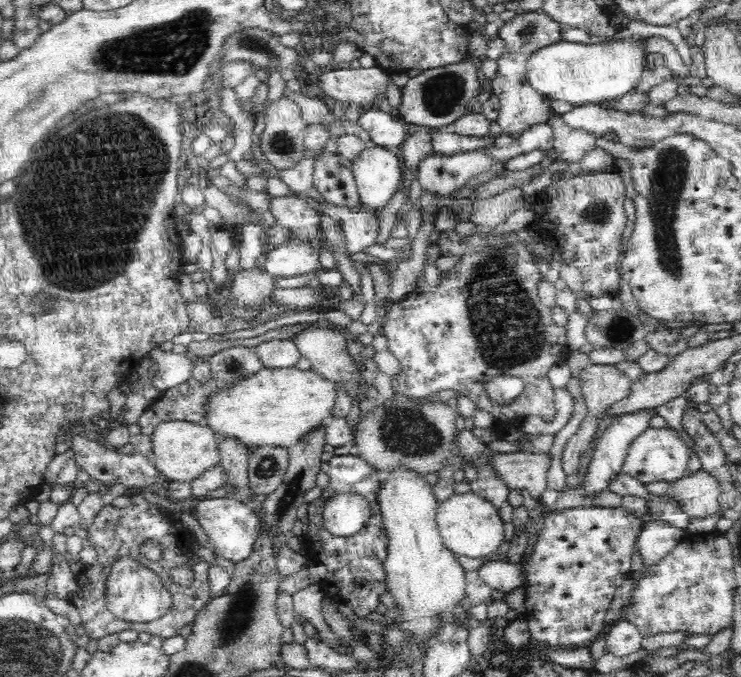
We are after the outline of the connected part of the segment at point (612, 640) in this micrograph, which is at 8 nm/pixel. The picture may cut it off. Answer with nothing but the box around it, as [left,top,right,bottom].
[604,618,642,658]

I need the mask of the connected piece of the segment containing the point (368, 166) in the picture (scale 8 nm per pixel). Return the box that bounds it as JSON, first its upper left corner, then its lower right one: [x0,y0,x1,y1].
[352,145,402,212]

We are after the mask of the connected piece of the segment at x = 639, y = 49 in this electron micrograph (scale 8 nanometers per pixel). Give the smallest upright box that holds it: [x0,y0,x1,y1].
[526,34,663,106]

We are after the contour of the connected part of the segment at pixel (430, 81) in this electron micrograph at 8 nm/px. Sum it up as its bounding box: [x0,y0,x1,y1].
[398,59,484,128]

